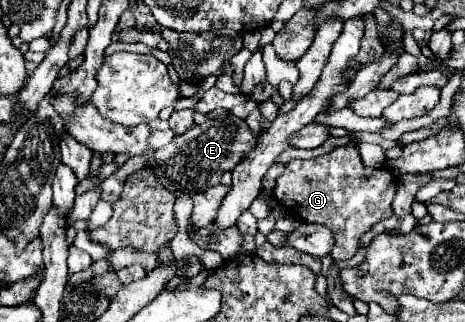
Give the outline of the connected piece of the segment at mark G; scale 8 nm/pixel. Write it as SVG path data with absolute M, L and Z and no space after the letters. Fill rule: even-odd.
M346 143L342 147L332 149L326 155L320 155L316 159L308 161L290 161L284 169L284 173L276 179L274 197L282 203L282 207L288 211L288 215L298 217L304 223L318 223L332 231L334 235L334 249L330 251L330 257L334 261L346 261L352 259L354 253L360 249L360 239L366 231L370 231L378 221L388 219L392 215L392 199L396 193L396 177L388 169L376 169L370 179L362 177L364 165L358 153L356 143Z

